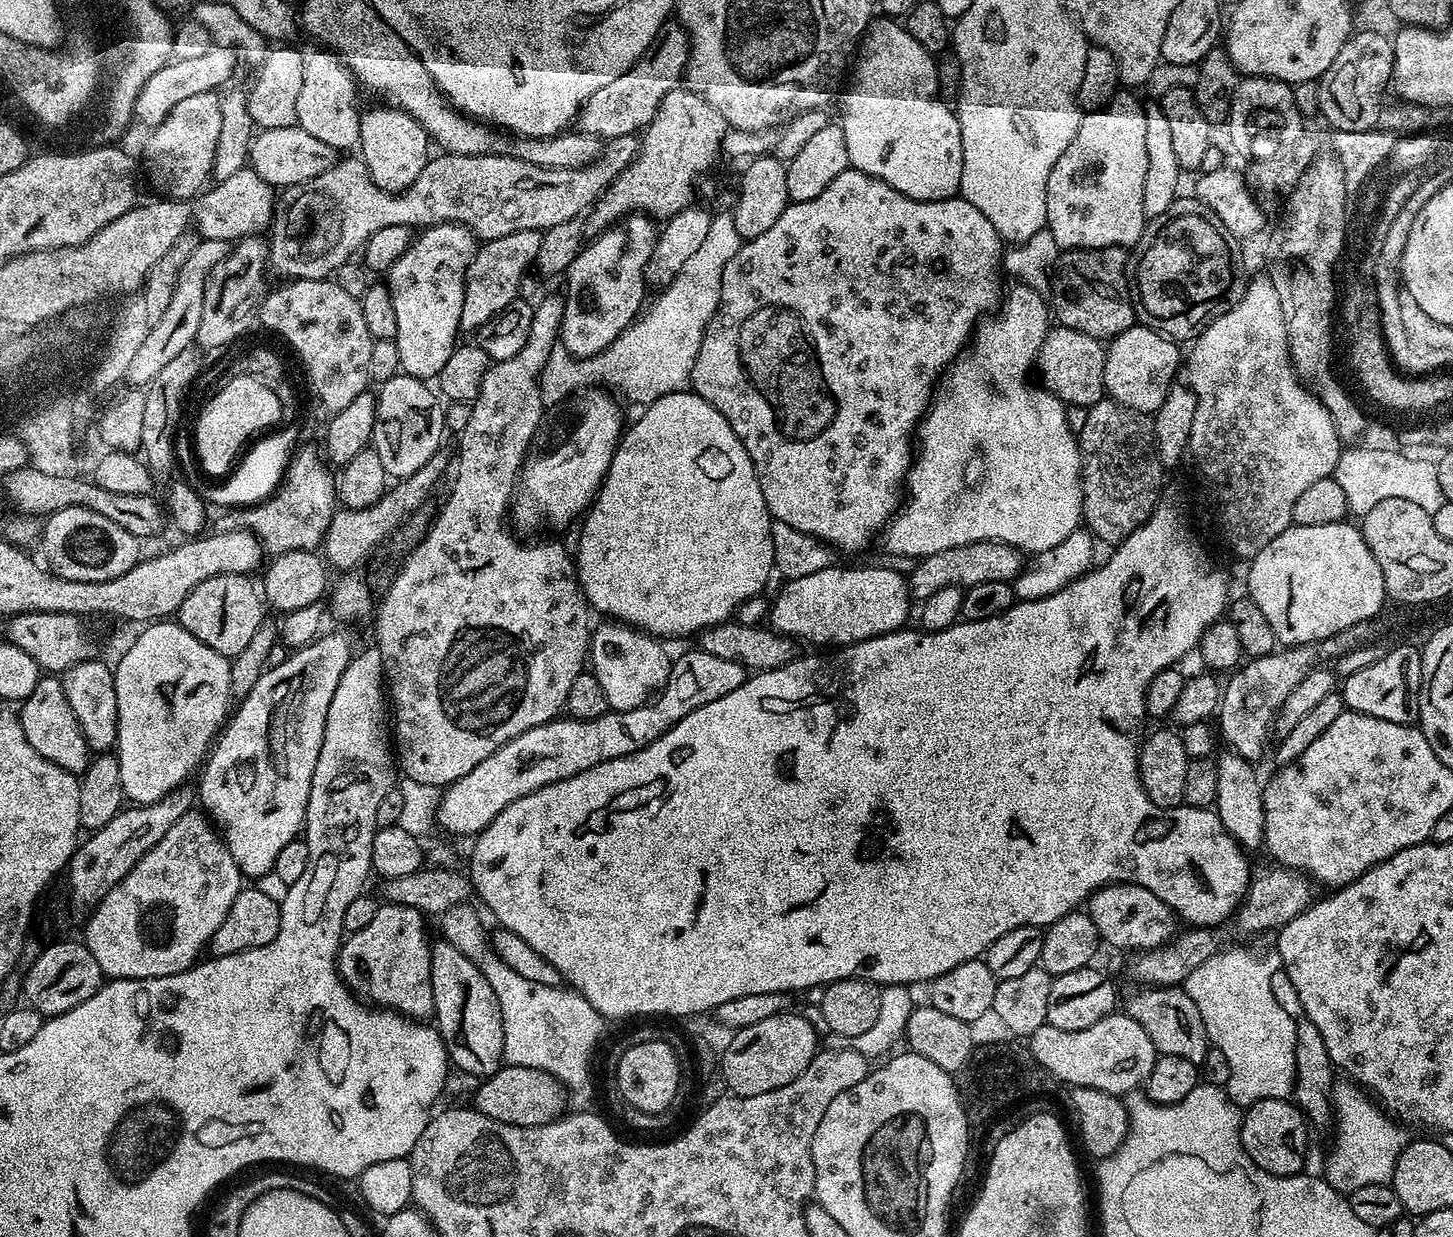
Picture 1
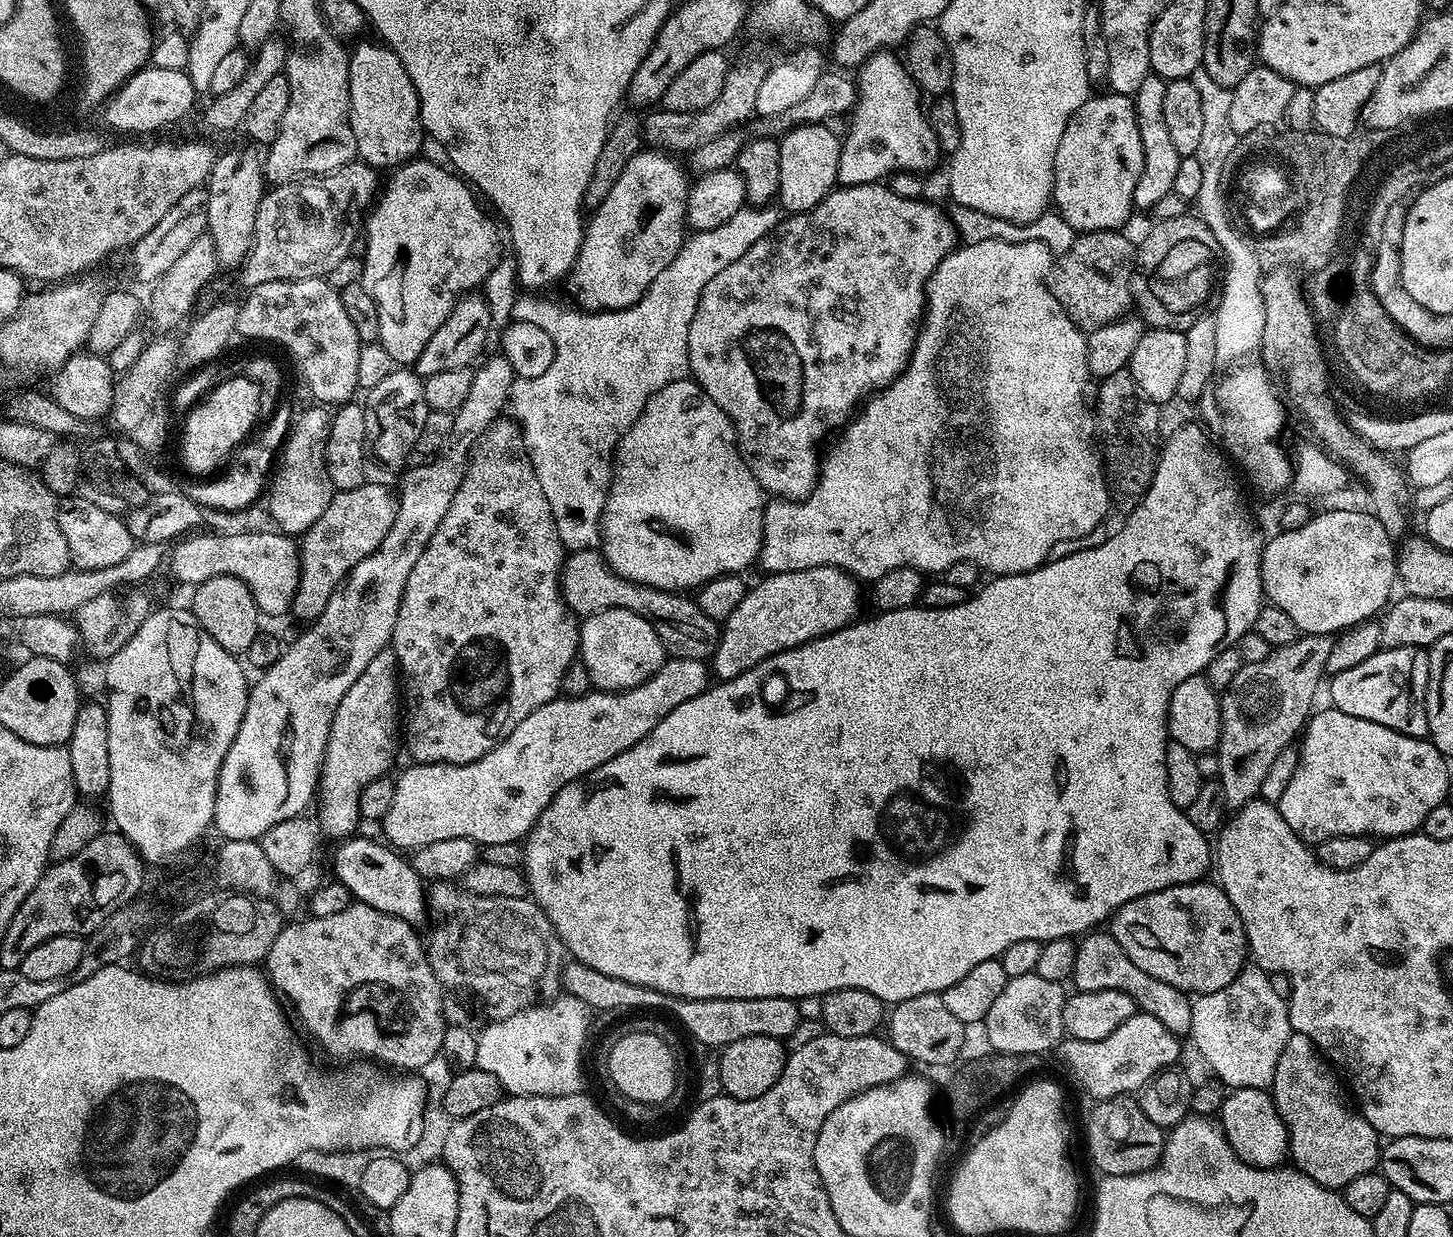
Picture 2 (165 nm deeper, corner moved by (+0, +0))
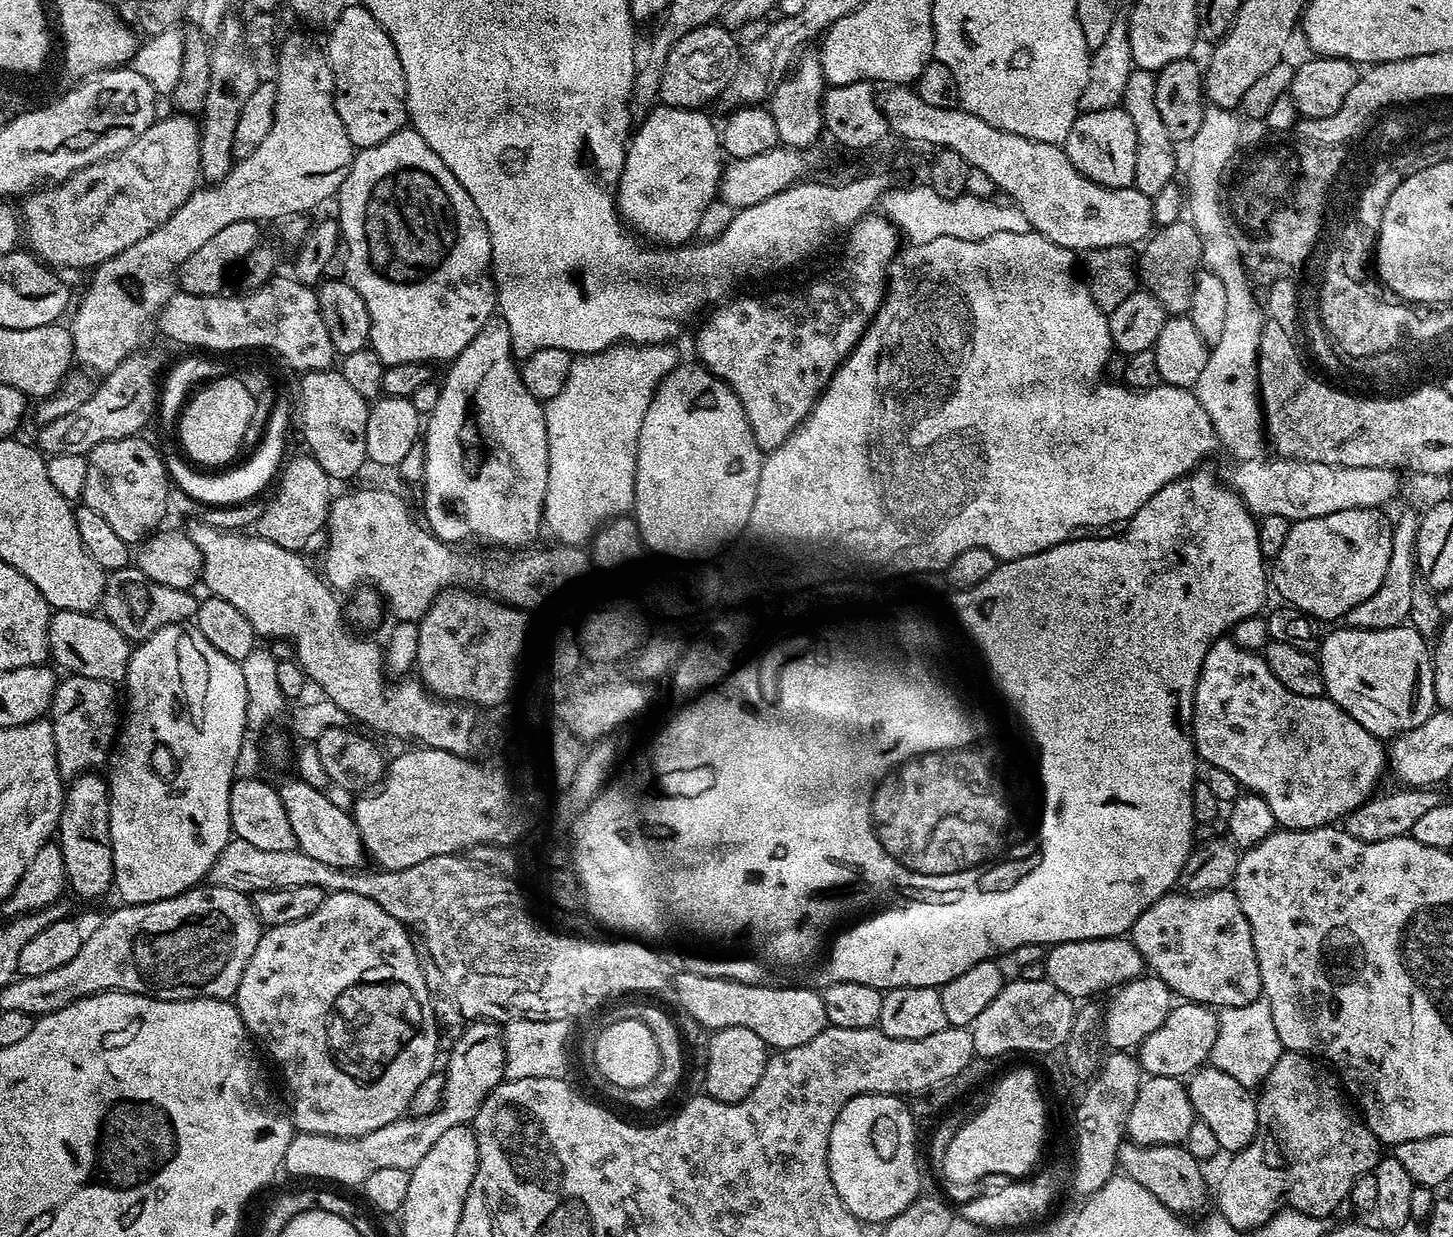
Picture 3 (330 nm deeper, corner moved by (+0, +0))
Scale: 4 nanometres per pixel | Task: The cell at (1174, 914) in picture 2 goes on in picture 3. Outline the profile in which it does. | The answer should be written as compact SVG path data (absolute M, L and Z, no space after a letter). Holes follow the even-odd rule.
M1228 888L1207 892L1201 896L1190 896L1179 890L1158 898L1134 922L1130 933L1134 947L1142 954L1145 965L1166 982L1166 986L1177 997L1193 1004L1207 1004L1217 1010L1246 1006L1261 999L1262 978L1258 958L1254 950L1254 938L1238 898Z

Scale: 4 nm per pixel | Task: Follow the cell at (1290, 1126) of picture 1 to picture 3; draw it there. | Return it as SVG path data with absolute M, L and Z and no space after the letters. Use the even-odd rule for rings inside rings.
M1211 1066L1199 1069L1187 1081L1187 1085L1192 1109L1202 1122L1206 1122L1206 1126L1210 1126L1210 1131L1218 1138L1225 1153L1235 1154L1252 1143L1258 1126L1257 1097L1253 1089L1242 1086L1242 1082L1230 1078L1230 1074Z

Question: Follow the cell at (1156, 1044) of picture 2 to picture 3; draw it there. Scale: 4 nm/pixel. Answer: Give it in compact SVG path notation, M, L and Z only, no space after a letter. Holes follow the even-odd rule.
M1177 1003L1166 1022L1140 1044L1138 1059L1141 1069L1148 1076L1191 1077L1209 1063L1214 1042L1218 1039L1219 1025L1217 1009L1207 1004Z

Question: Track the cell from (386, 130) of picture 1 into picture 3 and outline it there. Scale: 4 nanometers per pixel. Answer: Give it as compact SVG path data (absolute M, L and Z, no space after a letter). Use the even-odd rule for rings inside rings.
M348 2L342 14L338 15L337 20L330 25L326 33L328 33L326 51L336 83L338 118L342 118L342 126L350 138L353 149L369 148L386 142L390 134L399 132L409 123L406 78L402 70L402 62L398 62L398 50L394 50L394 42L390 42L378 18L374 18L374 14L370 14L370 10L366 10L359 2Z

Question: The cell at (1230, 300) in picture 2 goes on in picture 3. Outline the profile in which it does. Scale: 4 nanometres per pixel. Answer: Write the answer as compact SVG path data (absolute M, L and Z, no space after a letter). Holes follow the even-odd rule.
M1205 107L1202 114L1202 126L1198 134L1187 145L1188 148L1188 184L1186 183L1186 216L1195 226L1196 233L1204 239L1204 255L1202 264L1205 269L1218 274L1222 278L1222 286L1226 290L1226 327L1222 339L1211 345L1210 355L1206 362L1206 370L1198 374L1198 382L1194 391L1202 410L1210 414L1210 422L1216 431L1217 441L1230 455L1236 456L1237 461L1255 460L1266 448L1266 433L1264 431L1264 414L1260 406L1260 339L1266 319L1265 309L1261 301L1256 301L1252 293L1253 281L1246 271L1244 261L1240 258L1240 251L1235 239L1230 235L1229 225L1220 221L1217 211L1216 188L1220 184L1220 176L1229 171L1229 164L1237 159L1236 151L1240 148L1240 120L1241 117L1230 108Z

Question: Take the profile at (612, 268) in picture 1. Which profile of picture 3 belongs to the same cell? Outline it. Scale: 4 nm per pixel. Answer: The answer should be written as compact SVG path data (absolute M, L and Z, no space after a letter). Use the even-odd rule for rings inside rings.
M660 104L653 107L647 113L648 116L640 124L640 129L633 131L630 136L630 143L627 147L628 153L624 159L624 169L620 175L620 185L616 187L616 209L620 211L620 219L633 233L639 234L645 241L659 242L664 246L679 246L691 241L698 233L698 222L702 222L702 214L710 201L717 199L720 190L720 174L724 171L726 153L722 147L722 132L719 127L712 125L712 120L707 116L707 111L695 108L675 108L669 104Z

